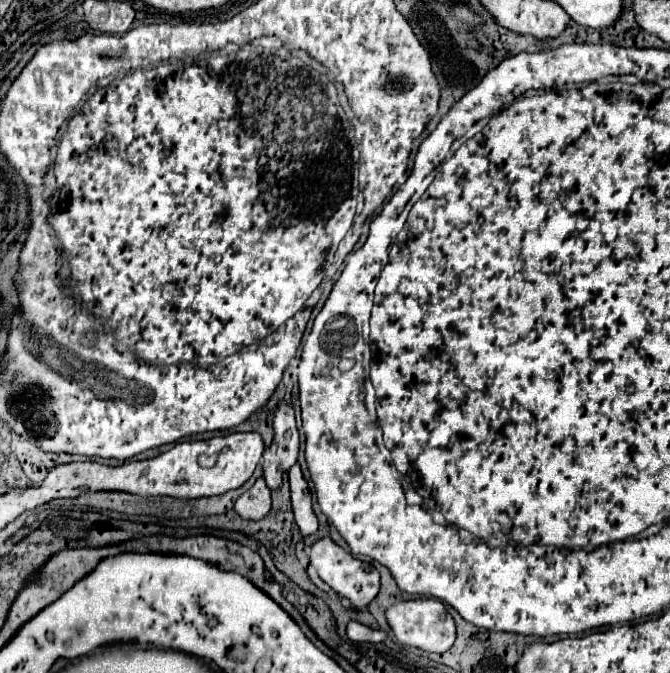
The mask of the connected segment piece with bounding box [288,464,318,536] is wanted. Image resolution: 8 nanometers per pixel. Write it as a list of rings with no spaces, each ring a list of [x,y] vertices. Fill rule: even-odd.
[[[294,464],[288,470],[288,478],[290,478],[292,510],[294,510],[296,524],[298,524],[302,536],[310,536],[310,534],[314,534],[318,530],[318,518],[316,518],[316,514],[312,510],[312,496],[308,492],[308,482],[304,480],[298,464]]]

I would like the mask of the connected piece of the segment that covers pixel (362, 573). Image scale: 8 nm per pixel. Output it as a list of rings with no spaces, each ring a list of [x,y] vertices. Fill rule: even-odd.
[[[330,536],[320,538],[318,542],[312,544],[310,564],[316,568],[318,576],[330,588],[334,588],[340,596],[344,596],[344,598],[350,600],[352,608],[368,606],[376,598],[376,594],[378,594],[378,588],[380,588],[380,574],[378,574],[378,570],[370,562],[364,562],[364,560],[352,556],[350,552],[346,552],[344,548],[340,548]]]

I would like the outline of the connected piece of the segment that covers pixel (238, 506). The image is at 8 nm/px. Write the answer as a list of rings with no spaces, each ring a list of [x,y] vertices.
[[[258,478],[256,484],[248,492],[244,492],[234,504],[238,516],[246,520],[262,520],[264,516],[268,516],[270,508],[272,508],[270,488],[262,478]]]

